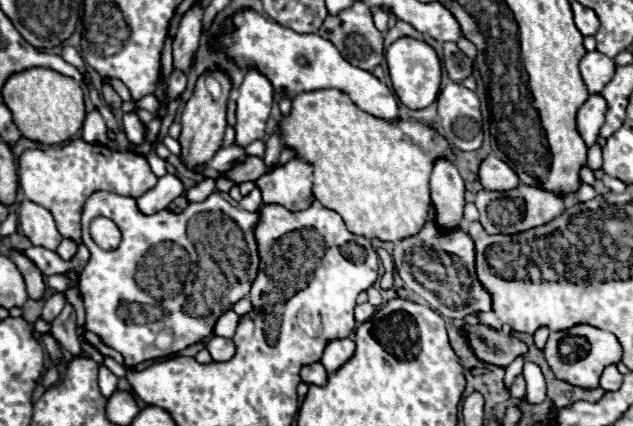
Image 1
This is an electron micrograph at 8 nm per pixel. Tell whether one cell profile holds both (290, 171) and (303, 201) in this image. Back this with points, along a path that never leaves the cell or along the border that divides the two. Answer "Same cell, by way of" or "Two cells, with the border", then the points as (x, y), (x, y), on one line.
Same cell, by way of (293, 188)

